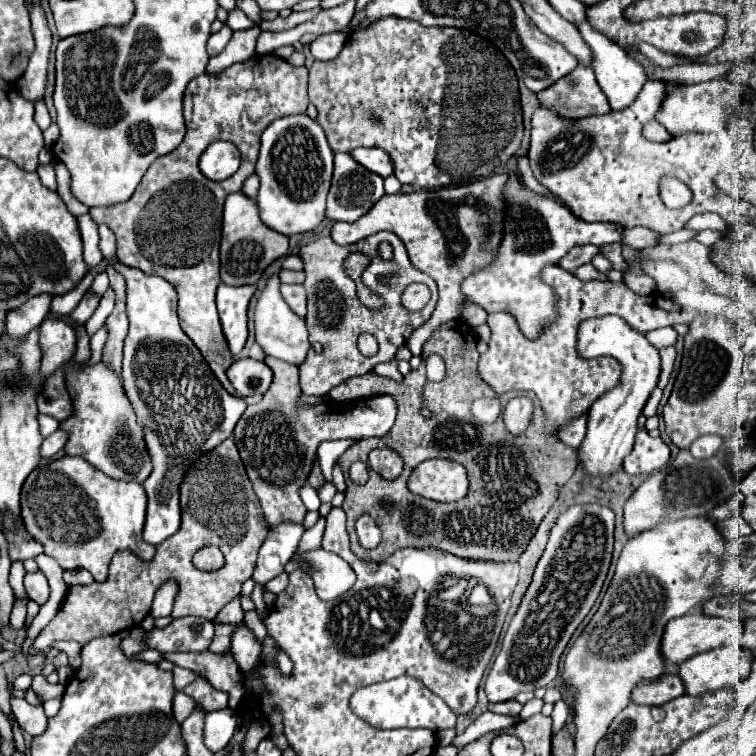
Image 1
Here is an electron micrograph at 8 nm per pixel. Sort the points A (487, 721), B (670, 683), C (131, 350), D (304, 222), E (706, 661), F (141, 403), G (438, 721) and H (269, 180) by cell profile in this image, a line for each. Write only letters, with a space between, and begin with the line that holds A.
A
B
C F
D H
E
G

